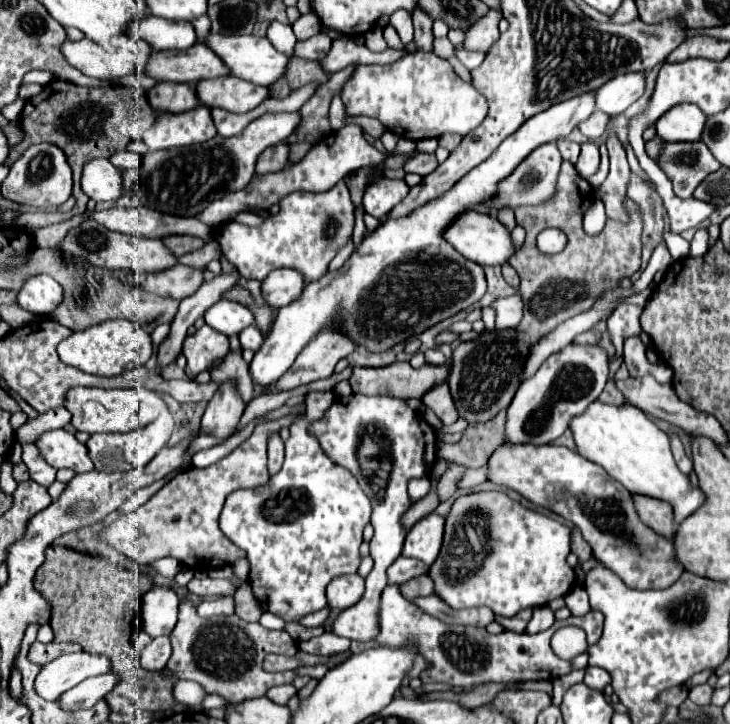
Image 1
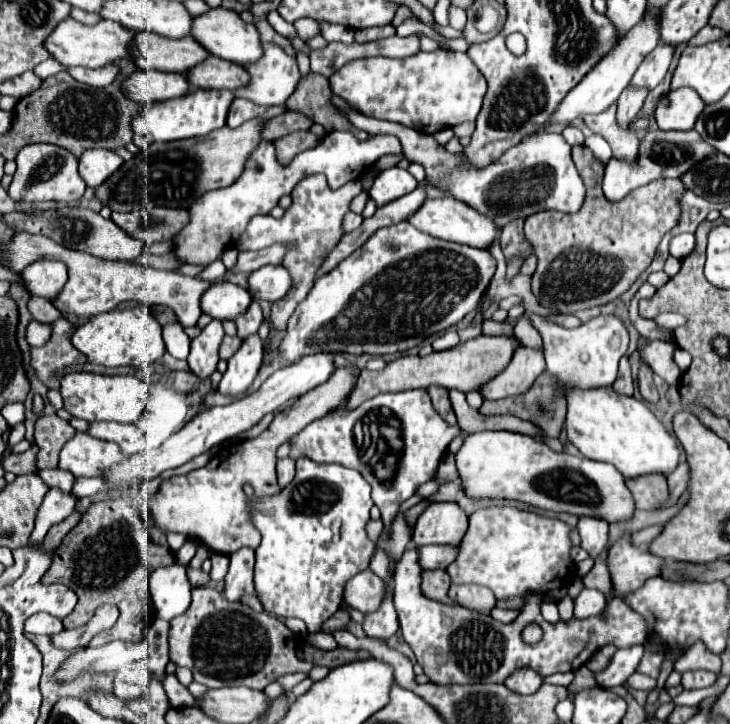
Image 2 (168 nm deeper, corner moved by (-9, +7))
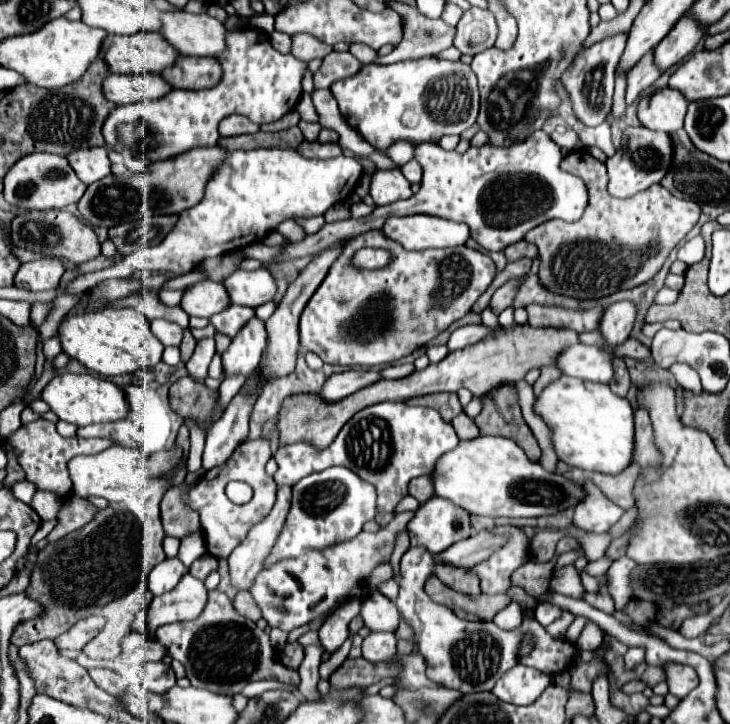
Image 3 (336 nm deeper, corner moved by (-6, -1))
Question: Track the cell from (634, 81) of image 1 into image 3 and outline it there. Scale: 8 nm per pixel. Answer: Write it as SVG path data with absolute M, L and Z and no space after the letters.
M677 22L653 50L653 62L659 72L667 72L671 66L681 62L681 58L691 54L703 36L705 30L699 30L695 22Z

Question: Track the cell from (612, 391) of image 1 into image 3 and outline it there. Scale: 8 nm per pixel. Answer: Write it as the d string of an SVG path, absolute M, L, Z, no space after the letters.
M617 358L617 360L615 360L615 378L611 380L609 388L611 388L617 396L625 398L625 396L627 396L627 392L629 392L629 386L631 386L631 380L629 380L627 366L625 366L623 358Z

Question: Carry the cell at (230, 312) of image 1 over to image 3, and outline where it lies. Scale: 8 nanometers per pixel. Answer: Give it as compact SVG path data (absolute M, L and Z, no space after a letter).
M211 280L189 286L181 300L181 308L189 316L199 316L199 318L211 318L223 312L227 306L231 306L231 298L225 286Z

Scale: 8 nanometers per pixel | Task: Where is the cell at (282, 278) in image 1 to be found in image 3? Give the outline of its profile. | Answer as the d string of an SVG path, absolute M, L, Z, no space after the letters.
M265 266L251 270L251 272L235 270L223 282L223 286L231 294L233 304L243 304L249 308L257 308L265 302L271 302L277 292L275 278L271 276L271 272Z

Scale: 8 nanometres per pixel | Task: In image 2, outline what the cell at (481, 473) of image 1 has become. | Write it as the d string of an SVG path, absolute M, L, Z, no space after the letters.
M450 482L446 486L440 486L436 494L432 494L428 500L434 502L434 500L458 500L462 496L462 488L458 482Z

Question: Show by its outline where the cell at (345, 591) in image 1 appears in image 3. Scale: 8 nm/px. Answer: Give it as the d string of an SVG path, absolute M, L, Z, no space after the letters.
M377 590L369 592L369 596L361 602L359 614L369 630L397 630L401 620L395 604Z

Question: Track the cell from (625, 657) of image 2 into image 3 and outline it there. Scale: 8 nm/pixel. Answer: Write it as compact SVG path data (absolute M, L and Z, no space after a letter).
M629 648L627 654L625 654L623 664L625 664L627 670L633 670L633 668L635 668L637 664L641 664L643 660L645 660L645 650L643 650L643 648Z

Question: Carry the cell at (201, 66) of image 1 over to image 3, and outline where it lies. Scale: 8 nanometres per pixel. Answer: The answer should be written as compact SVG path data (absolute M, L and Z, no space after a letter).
M109 34L101 58L115 74L161 74L177 62L179 52L161 34Z

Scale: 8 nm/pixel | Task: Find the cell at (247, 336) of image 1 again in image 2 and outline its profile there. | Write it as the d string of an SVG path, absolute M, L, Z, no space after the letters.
M252 300L250 310L246 310L246 314L240 314L238 318L234 318L234 322L236 322L240 338L246 338L246 336L258 332L260 324L262 324L262 308L260 308L260 304L256 300Z

